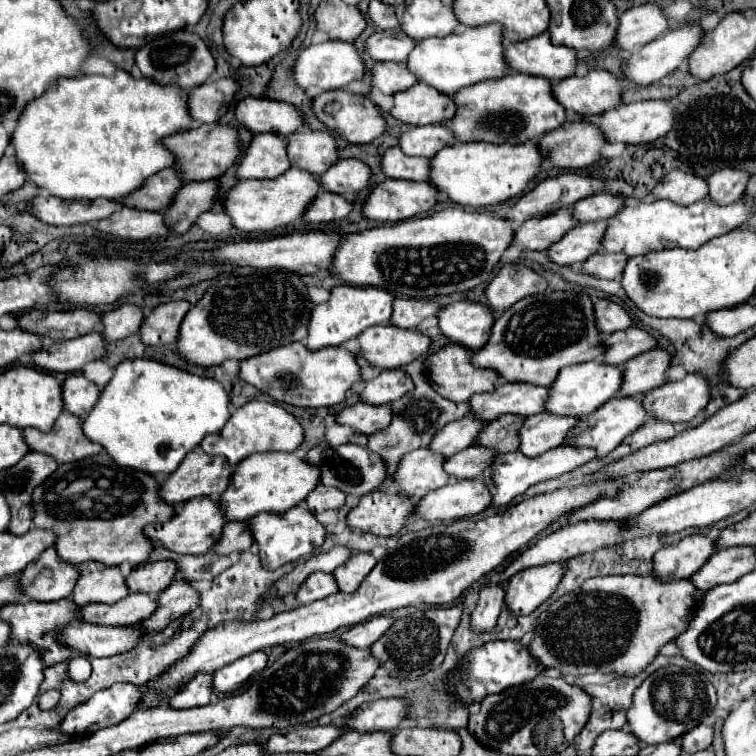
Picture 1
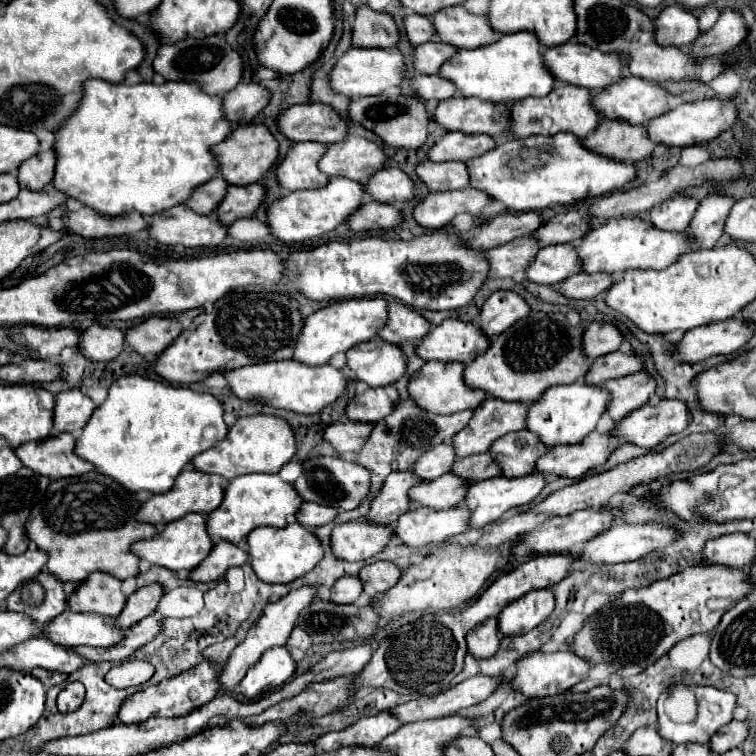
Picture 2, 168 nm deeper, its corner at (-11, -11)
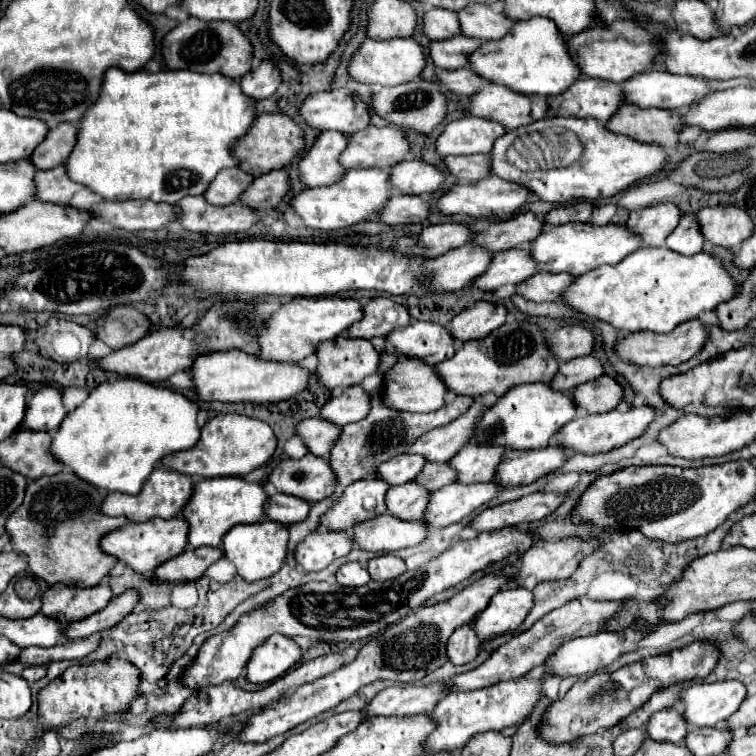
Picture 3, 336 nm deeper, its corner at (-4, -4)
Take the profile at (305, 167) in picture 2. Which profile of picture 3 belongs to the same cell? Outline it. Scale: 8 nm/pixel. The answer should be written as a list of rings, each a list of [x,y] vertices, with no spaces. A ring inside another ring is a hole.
[[[322,131],[314,147],[300,159],[300,177],[308,187],[334,185],[338,183],[346,169],[340,165],[340,153],[348,147],[348,137],[340,131]]]

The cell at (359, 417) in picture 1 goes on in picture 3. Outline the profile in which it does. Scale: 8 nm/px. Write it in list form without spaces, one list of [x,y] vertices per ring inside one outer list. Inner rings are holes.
[[[318,417],[304,419],[296,425],[296,435],[304,441],[308,451],[316,457],[328,459],[328,453],[338,437],[340,429],[336,425],[328,425],[328,421],[320,421]]]

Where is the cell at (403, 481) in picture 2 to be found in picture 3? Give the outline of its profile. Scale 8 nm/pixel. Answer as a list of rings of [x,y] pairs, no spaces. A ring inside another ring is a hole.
[[[374,477],[354,481],[342,497],[320,517],[320,525],[332,531],[348,531],[354,523],[378,517],[384,513],[384,493],[388,485],[374,481]]]

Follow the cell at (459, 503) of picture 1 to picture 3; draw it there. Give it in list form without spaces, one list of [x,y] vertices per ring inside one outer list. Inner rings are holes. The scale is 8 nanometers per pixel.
[[[378,515],[360,525],[354,525],[352,541],[362,551],[398,551],[418,545],[428,533],[424,521],[396,521],[396,517]]]

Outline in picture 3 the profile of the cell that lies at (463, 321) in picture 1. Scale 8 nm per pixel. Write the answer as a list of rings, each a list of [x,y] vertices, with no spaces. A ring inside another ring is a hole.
[[[412,321],[402,329],[394,329],[386,335],[384,351],[390,355],[416,357],[426,365],[436,365],[452,357],[454,337],[450,337],[448,329],[436,323]]]

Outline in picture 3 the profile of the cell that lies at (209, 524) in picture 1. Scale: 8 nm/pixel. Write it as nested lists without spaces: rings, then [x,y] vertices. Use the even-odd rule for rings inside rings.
[[[178,515],[172,519],[150,519],[146,523],[128,523],[110,533],[106,533],[100,541],[100,549],[118,561],[126,563],[136,573],[148,575],[152,569],[162,565],[164,561],[180,555],[188,545],[188,527],[186,521]]]

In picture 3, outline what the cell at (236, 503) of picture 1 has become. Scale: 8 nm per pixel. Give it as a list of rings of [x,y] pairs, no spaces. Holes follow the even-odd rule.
[[[216,477],[200,479],[194,483],[192,497],[182,509],[182,517],[188,523],[188,545],[198,547],[220,547],[222,537],[238,523],[256,523],[264,517],[266,493],[260,483],[246,483],[242,477]]]

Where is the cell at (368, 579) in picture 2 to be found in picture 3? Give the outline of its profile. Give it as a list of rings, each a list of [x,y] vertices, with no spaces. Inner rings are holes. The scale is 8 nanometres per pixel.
[[[392,553],[374,557],[374,559],[368,561],[368,573],[370,573],[370,577],[376,579],[376,581],[396,579],[396,577],[400,577],[404,571],[406,571],[406,563],[404,563],[400,557],[392,555]]]

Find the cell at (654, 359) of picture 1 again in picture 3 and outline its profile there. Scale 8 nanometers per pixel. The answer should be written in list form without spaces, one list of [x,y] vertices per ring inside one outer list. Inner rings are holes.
[[[602,375],[594,381],[578,385],[572,393],[572,399],[576,407],[584,409],[590,415],[606,413],[622,401],[622,387],[612,377]]]

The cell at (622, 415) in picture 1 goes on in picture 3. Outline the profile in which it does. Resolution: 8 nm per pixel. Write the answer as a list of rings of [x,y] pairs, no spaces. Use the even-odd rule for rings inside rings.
[[[548,445],[540,451],[506,451],[496,475],[494,483],[500,487],[514,487],[514,485],[528,485],[536,479],[560,469],[560,465],[566,461],[564,449],[556,445]]]

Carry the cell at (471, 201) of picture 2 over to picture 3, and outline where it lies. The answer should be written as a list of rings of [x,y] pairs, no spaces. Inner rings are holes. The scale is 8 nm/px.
[[[490,175],[484,181],[478,181],[474,185],[452,187],[452,191],[448,191],[444,197],[438,199],[438,209],[444,215],[462,213],[462,215],[470,215],[470,217],[476,217],[476,219],[500,219],[500,217],[508,217],[508,215],[524,209],[530,201],[530,195],[532,195],[532,191],[526,189],[524,185],[504,181],[496,175]]]

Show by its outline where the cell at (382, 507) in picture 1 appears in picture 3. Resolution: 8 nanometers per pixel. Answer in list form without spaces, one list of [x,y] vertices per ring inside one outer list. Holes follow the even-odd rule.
[[[312,531],[304,541],[298,543],[294,551],[296,563],[304,571],[322,571],[334,559],[344,557],[352,551],[352,541],[348,541],[346,531]]]

